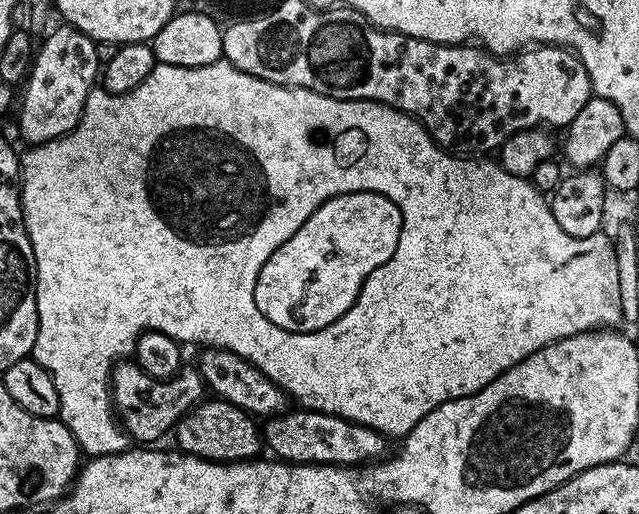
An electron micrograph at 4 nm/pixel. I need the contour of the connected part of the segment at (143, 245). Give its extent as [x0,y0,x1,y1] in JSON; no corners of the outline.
[21,59,623,458]

